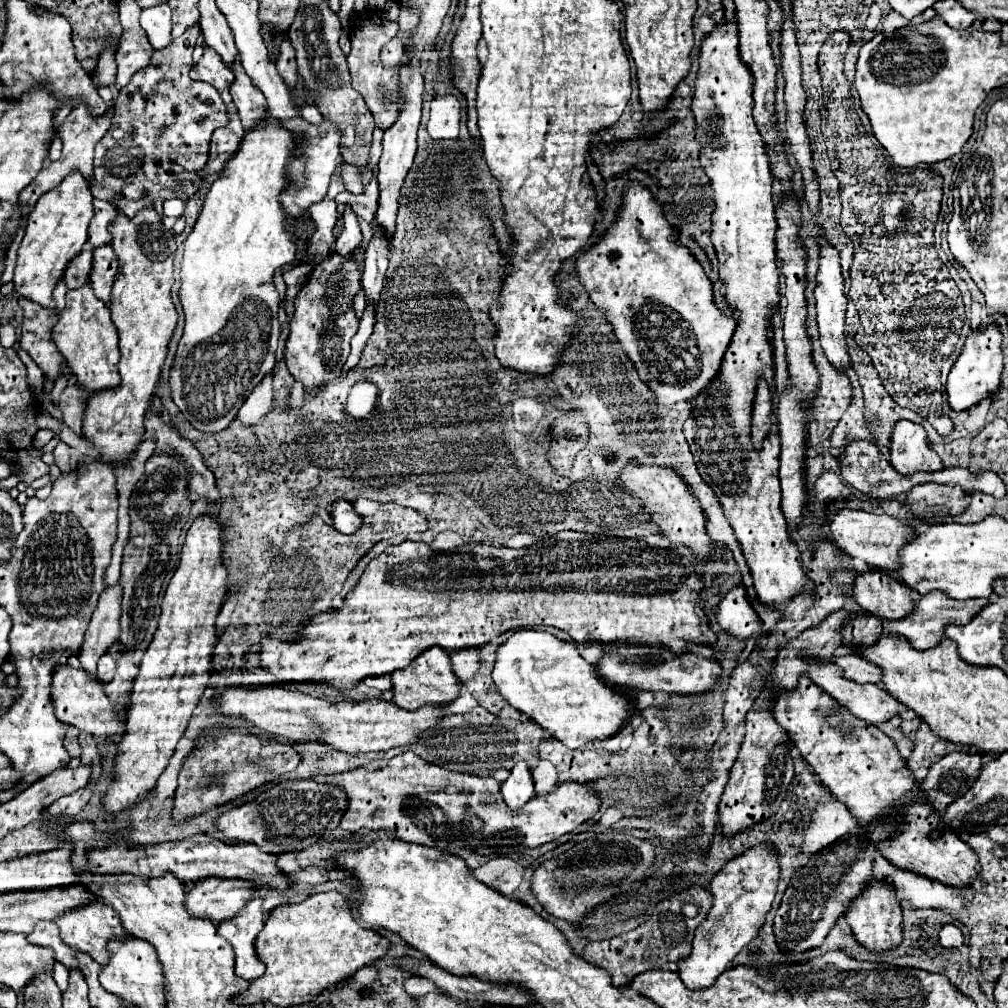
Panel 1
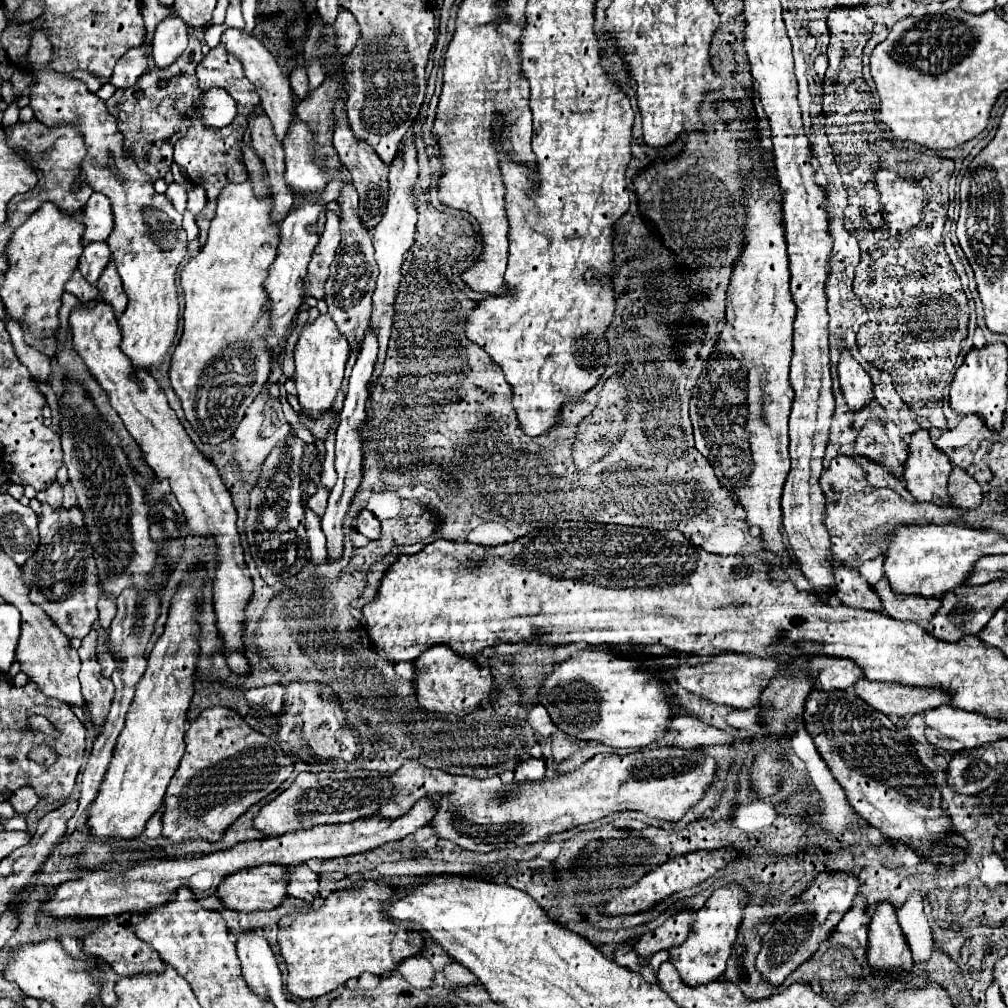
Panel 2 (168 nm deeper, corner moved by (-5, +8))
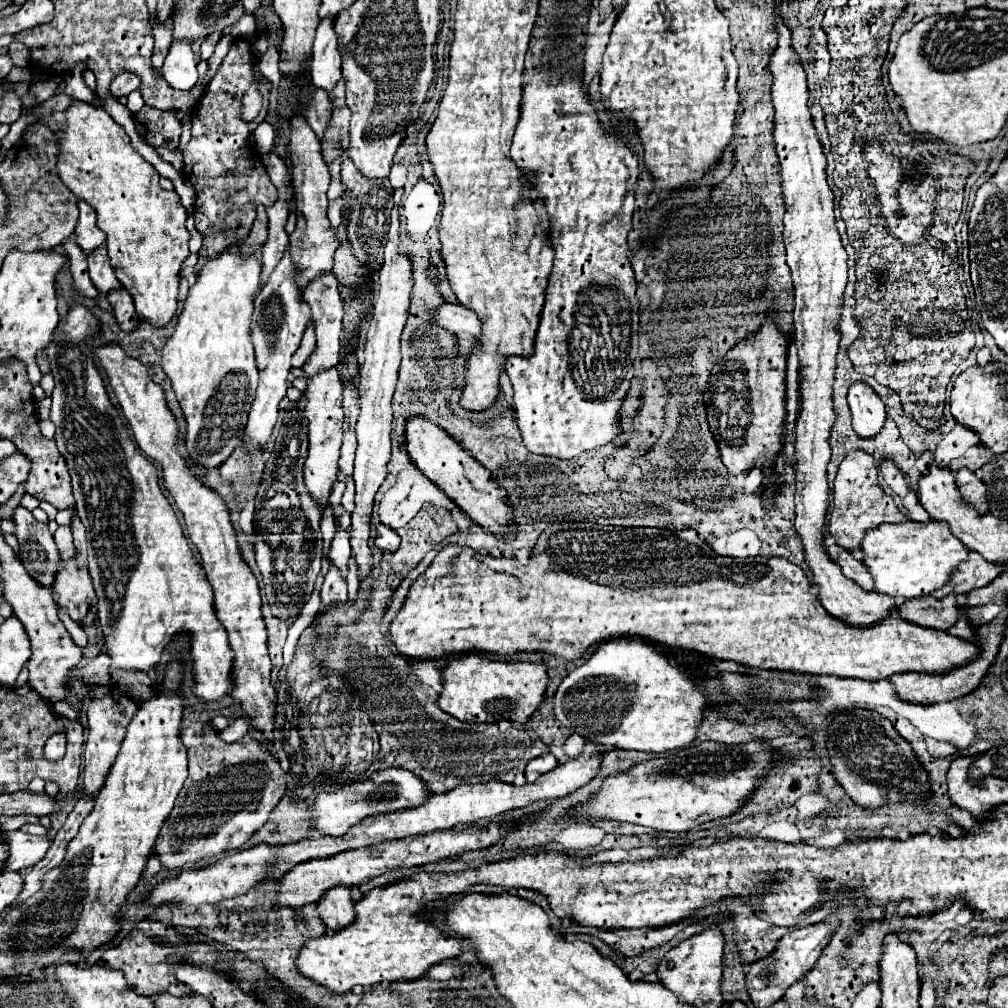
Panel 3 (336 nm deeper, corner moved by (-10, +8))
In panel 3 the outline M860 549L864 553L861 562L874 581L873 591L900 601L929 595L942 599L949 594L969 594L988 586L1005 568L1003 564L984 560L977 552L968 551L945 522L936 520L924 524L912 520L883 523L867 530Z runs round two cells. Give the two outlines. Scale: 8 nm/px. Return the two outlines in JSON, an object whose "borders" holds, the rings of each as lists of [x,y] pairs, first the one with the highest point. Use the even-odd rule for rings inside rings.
{"borders":[[[[912,520],[883,523],[877,528],[867,530],[863,542],[860,544],[860,549],[864,553],[861,562],[868,568],[874,581],[873,591],[896,597],[900,601],[929,596],[934,590],[942,588],[950,578],[950,573],[956,569],[956,566],[960,565],[960,562],[964,562],[969,554],[968,548],[958,541],[949,526],[945,522],[936,522],[936,520],[930,520],[924,524]]],[[[969,551],[968,558],[956,566],[948,581],[931,593],[933,598],[942,599],[949,594],[969,594],[969,592],[988,586],[999,576],[1003,564],[994,564],[982,558],[981,554]]]]}

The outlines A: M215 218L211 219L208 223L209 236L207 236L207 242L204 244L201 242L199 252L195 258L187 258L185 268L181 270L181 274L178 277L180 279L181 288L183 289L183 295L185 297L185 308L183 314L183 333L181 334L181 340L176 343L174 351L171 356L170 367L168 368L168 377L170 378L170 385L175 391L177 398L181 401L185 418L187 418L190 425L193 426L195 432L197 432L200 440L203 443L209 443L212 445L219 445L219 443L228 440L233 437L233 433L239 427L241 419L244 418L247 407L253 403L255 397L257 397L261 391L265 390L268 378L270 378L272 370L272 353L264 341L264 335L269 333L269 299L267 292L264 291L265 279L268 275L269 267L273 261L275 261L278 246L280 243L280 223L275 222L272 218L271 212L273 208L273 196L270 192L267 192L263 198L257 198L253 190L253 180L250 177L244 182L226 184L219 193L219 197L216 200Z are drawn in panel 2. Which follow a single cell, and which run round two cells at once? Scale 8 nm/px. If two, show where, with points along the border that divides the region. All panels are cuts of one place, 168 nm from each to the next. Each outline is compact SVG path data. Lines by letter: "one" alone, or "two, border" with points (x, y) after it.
A: one

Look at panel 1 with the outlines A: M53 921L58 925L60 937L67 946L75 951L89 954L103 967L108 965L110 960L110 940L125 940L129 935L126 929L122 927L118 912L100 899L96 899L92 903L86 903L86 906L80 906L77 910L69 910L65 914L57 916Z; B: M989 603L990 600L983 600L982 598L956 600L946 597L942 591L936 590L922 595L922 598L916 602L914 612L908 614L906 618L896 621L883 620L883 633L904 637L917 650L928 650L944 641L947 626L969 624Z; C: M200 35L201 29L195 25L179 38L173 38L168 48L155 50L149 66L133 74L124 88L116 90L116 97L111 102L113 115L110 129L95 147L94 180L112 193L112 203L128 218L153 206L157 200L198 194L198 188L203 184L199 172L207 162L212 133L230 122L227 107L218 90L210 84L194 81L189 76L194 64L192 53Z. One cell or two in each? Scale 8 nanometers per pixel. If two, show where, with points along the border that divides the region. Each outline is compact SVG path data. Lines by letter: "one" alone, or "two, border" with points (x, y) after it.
A: one
B: one
C: one

